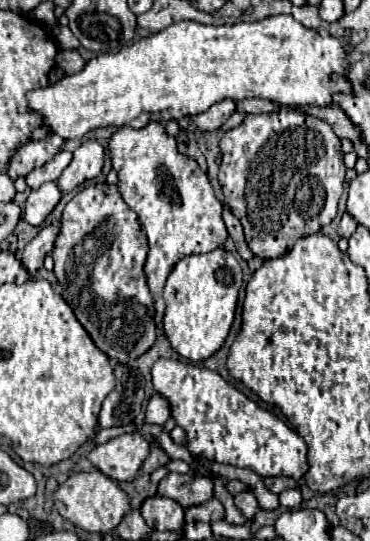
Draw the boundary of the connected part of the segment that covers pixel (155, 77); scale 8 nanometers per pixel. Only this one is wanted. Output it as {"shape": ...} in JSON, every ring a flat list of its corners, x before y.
{"shape":[[271,16,265,18,263,22,239,22,233,26,205,26,205,24,197,24,191,20,183,20,183,22,175,22,169,28,151,34,147,38,137,40,135,44,119,50,119,52,107,52,107,54,99,54,95,58,91,58,89,62,85,62,85,68,77,74,67,74,61,80,57,80,55,84,49,84,45,88,39,90,31,90,27,92,27,100,29,100,29,110,37,112,43,120,43,128,47,128,53,134,59,134,63,140,73,140,73,138,83,138,87,132,95,130,95,128,103,128,103,126,115,126,115,128,123,128,123,126,131,126,131,128,143,128,147,126,151,120,155,122,167,122,167,120,179,120,183,116,195,116,205,112,209,106,213,106,215,102,221,102,225,98,231,100,245,100,245,98,267,98,273,100,279,106,327,106,331,104,331,96,335,92,351,92,351,86,345,78,345,68,347,68,347,60,345,56,349,54,349,44,343,38,335,38,335,36,327,36,327,34,319,34,317,30,305,28,303,24,299,24,293,16]]}

